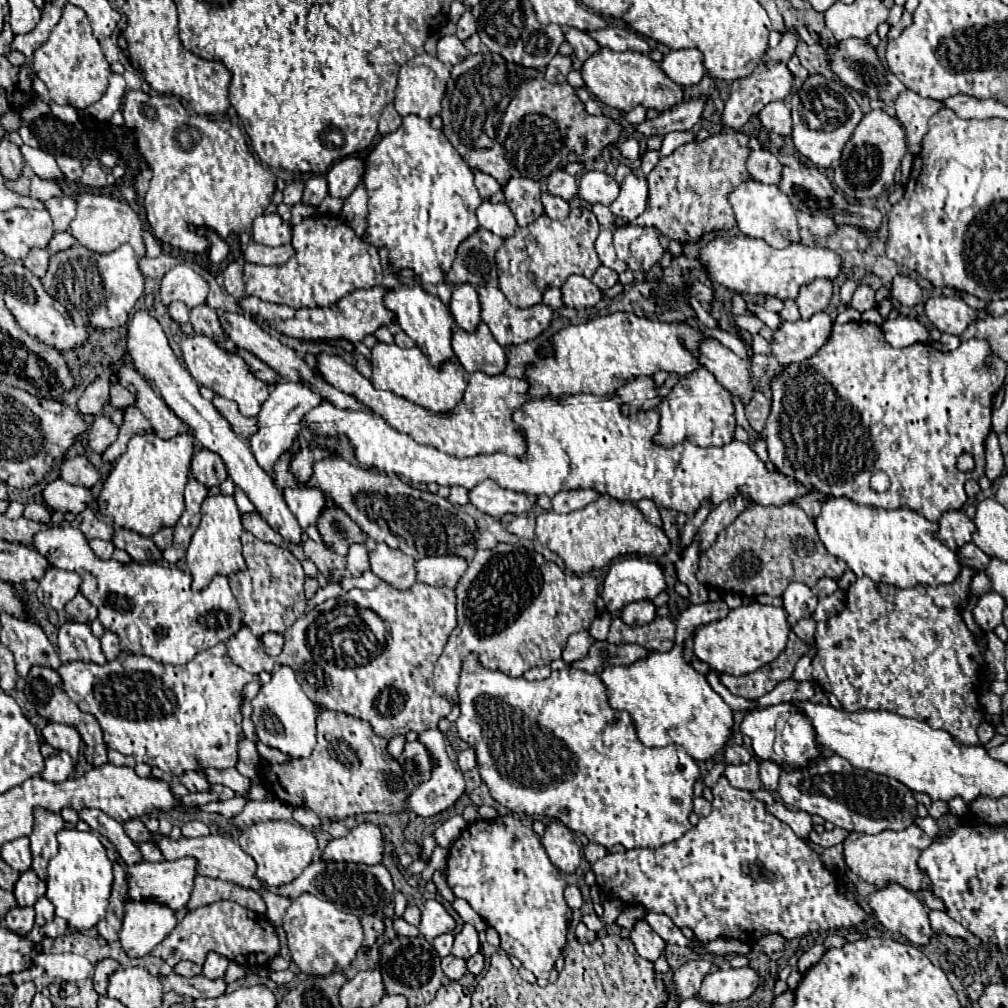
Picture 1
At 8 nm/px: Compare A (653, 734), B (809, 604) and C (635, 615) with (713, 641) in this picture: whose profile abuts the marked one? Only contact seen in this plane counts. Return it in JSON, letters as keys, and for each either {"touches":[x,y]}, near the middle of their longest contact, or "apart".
{"A":{"touches":[710,623]},"B":{"touches":[787,616]},"C":"apart"}

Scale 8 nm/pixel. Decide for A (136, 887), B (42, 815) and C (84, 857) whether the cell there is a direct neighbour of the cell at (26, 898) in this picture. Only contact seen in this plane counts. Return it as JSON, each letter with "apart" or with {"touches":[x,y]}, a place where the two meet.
{"A":"apart","B":{"touches":[36,874]},"C":{"touches":[46,886]}}

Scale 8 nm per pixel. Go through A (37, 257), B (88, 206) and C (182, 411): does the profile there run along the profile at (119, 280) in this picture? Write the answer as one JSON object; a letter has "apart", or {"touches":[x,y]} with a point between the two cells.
{"A":{"touches":[48,266]},"B":{"touches":[110,251]},"C":{"touches":[130,315]}}

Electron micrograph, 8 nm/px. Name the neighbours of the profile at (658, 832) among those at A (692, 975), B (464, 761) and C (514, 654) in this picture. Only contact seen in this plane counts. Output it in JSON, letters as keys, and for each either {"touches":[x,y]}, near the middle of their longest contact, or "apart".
{"A":"apart","B":{"touches":[475,754]},"C":{"touches":[483,667]}}

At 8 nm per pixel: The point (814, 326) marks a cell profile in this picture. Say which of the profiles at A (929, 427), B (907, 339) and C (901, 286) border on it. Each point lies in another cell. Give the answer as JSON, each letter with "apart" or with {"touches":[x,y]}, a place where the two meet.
{"A":{"touches":[816,351]},"B":"apart","C":"apart"}

